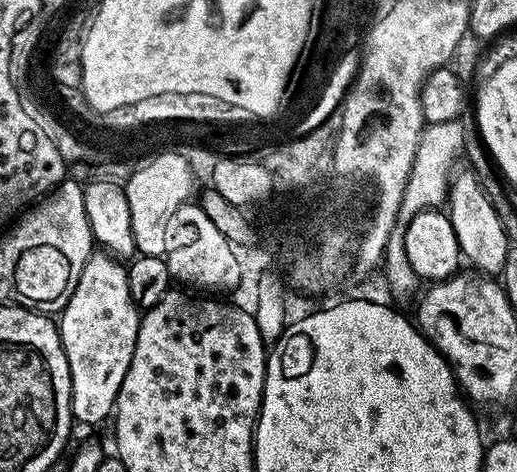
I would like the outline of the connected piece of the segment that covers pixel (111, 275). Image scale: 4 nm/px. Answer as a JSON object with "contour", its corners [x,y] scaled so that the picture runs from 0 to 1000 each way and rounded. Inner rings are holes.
{"contour":[[[199,530],[180,532],[166,564],[159,564],[159,581],[151,589],[151,606],[143,606],[143,623],[135,623],[135,640],[112,669],[116,722],[139,803],[139,886],[149,900],[193,898],[207,881],[211,888],[219,879],[244,784],[251,784],[251,767],[259,758],[273,667],[273,655],[255,636],[246,566]]]}

